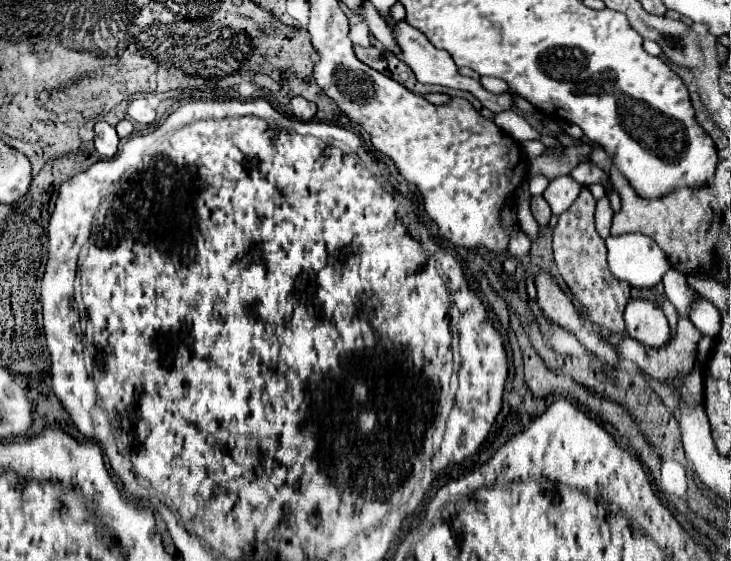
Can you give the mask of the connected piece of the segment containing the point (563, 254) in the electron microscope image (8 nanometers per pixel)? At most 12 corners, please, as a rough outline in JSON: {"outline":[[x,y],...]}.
{"outline":[[584,186],[554,228],[554,260],[588,320],[622,334],[632,286],[608,270]]}

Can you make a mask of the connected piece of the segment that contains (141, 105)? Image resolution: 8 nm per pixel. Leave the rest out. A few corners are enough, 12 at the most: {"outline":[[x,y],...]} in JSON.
{"outline":[[146,98],[130,100],[128,116],[152,124],[156,112]]}

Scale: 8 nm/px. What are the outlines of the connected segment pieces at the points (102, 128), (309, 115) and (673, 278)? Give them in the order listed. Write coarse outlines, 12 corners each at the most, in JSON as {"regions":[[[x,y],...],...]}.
{"regions":[[[98,120],[94,146],[100,156],[112,158],[120,140],[114,126]],[[302,96],[292,98],[292,112],[308,122],[316,114],[316,104]],[[674,268],[664,276],[664,292],[682,316],[696,292]]]}

